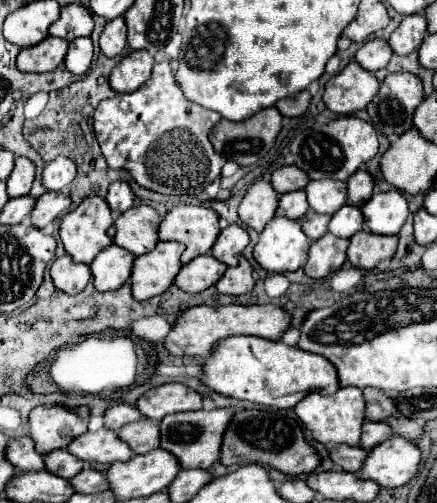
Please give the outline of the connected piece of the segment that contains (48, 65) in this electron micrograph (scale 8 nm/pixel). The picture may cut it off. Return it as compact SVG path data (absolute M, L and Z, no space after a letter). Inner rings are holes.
M52 38L36 44L34 48L22 48L18 54L20 72L52 72L62 66L64 56L68 52L68 42L62 38Z

